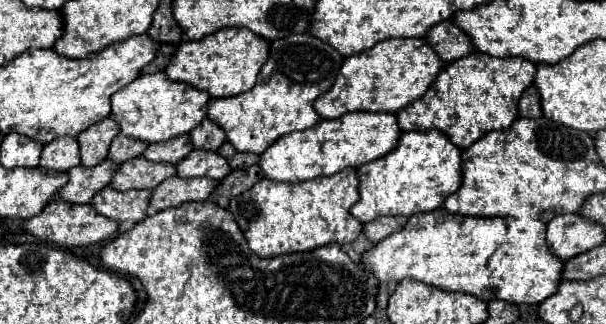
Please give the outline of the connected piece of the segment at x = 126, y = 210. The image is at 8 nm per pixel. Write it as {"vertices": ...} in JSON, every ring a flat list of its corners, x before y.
{"vertices":[[105,187,101,193,95,195,93,207,97,213,115,219,119,223,125,221,141,221,149,213,149,197,153,191,113,191]]}

